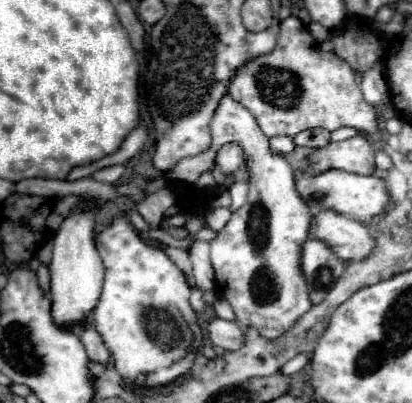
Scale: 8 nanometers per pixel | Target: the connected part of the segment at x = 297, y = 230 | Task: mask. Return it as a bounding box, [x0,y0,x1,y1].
[165,94,313,340]

